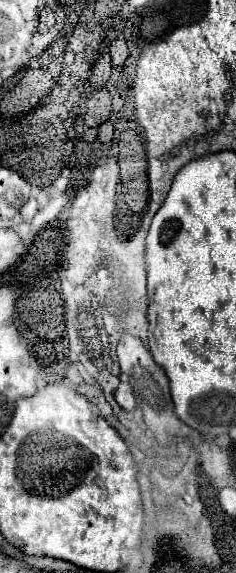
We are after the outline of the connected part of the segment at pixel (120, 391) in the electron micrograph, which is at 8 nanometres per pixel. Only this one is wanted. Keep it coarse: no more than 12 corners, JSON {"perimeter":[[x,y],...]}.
{"perimeter":[[127,382],[115,390],[115,400],[123,410],[135,408],[135,396]]}

